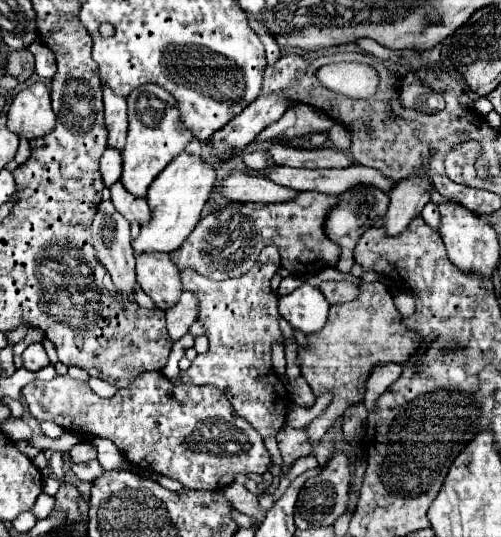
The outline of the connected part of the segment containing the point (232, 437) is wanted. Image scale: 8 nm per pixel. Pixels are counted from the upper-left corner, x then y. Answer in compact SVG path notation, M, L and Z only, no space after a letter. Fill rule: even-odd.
M161 372L139 374L139 378L135 378L135 382L129 388L117 390L117 394L111 398L97 396L87 382L75 380L69 374L55 376L49 382L33 380L27 386L23 386L23 396L29 406L29 412L37 420L53 420L63 430L73 434L109 438L131 464L179 480L187 488L199 488L199 490L225 488L235 480L237 474L251 474L251 472L263 474L271 462L271 456L263 446L263 438L243 418L239 418L233 412L225 396L217 396L217 394L219 390L207 392L207 386L193 386L193 384L173 386Z

